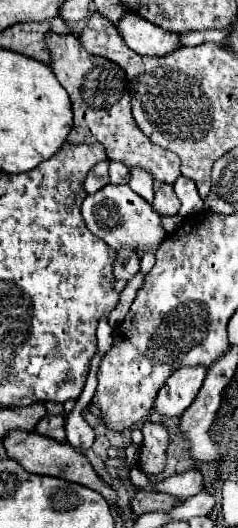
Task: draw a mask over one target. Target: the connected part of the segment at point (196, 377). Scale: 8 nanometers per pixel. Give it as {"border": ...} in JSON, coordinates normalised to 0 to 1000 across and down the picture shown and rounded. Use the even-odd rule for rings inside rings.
{"border":[[[765,695],[748,699],[672,737],[647,775],[689,790],[756,790],[782,771],[824,756],[849,722],[866,714],[857,695]]]}

